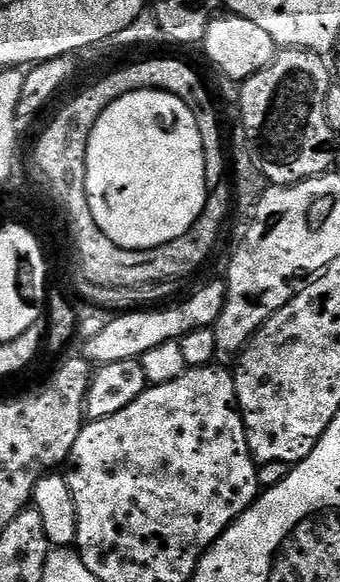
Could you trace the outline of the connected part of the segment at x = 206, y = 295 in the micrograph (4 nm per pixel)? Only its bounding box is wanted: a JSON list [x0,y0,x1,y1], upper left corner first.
[81,279,226,365]

